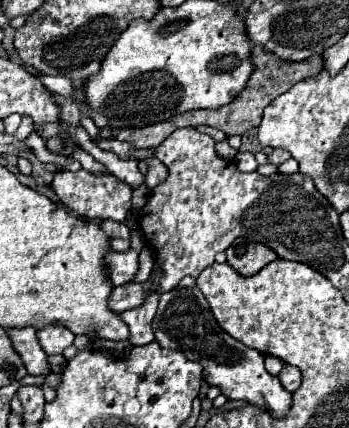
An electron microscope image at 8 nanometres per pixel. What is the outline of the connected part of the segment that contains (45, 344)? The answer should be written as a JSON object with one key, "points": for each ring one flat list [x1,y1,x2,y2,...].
{"points":[[48,326,38,332,38,340,46,354,62,354,66,348,72,346,74,334,68,332,64,326]]}

